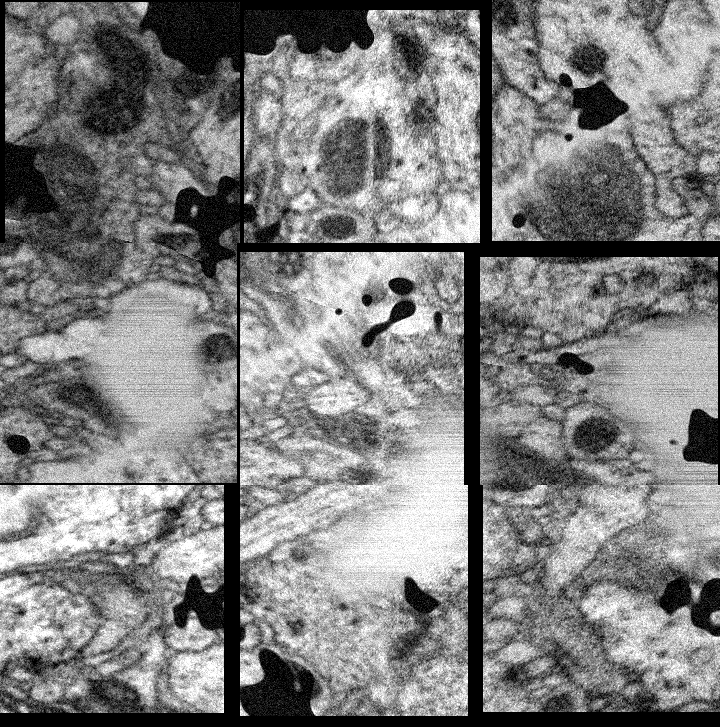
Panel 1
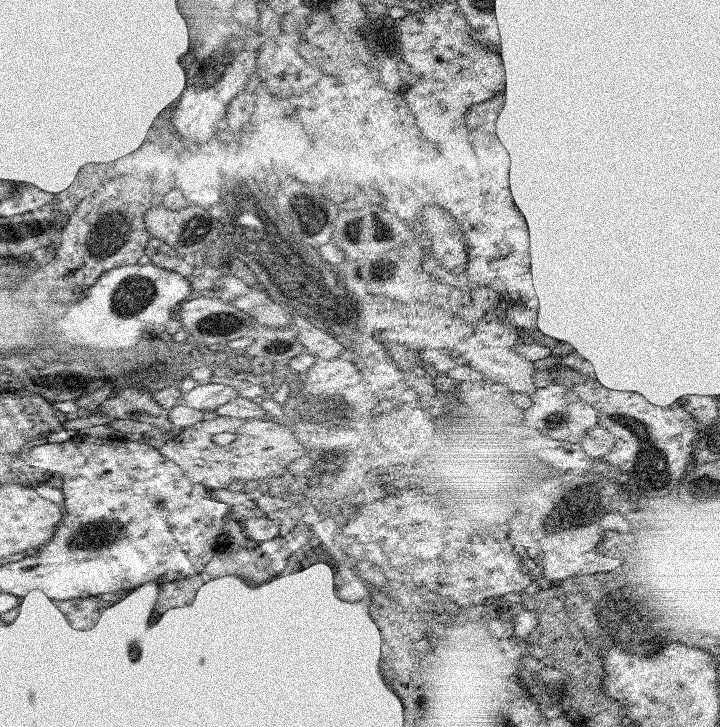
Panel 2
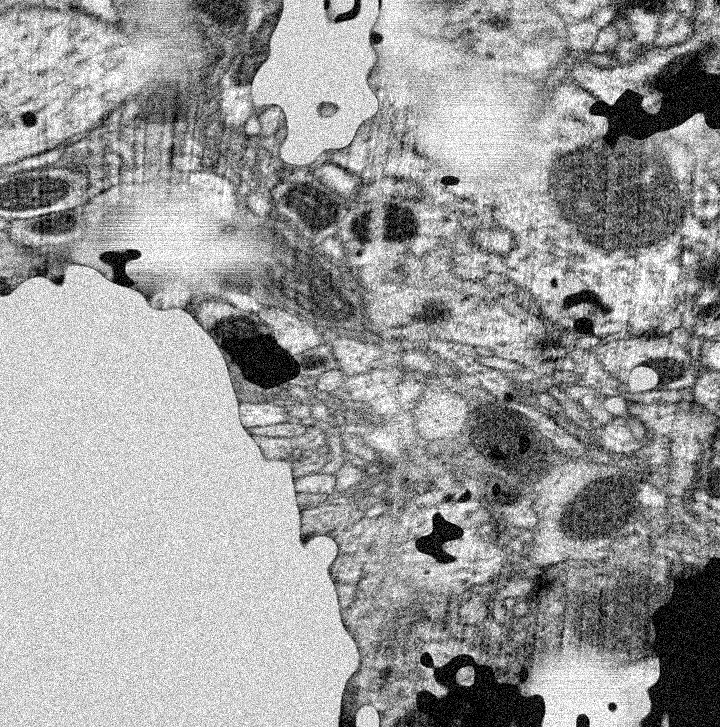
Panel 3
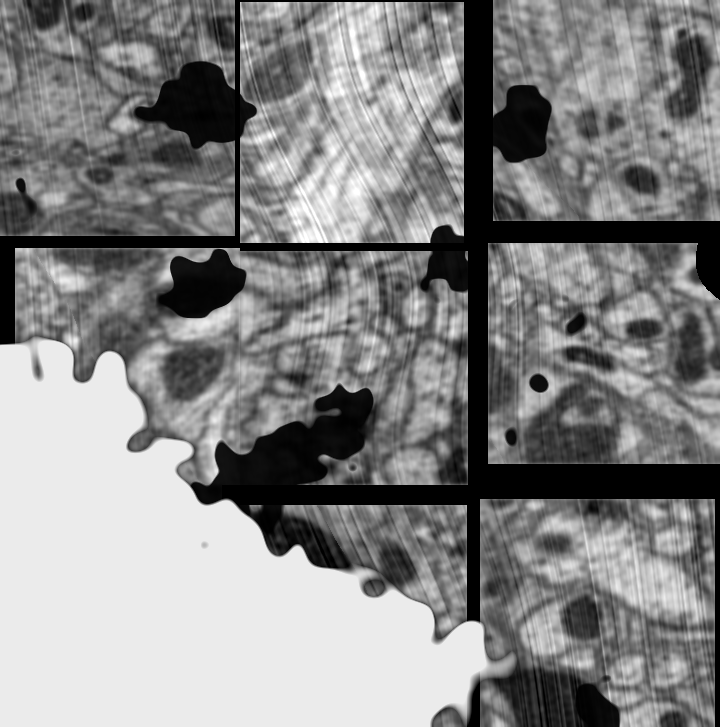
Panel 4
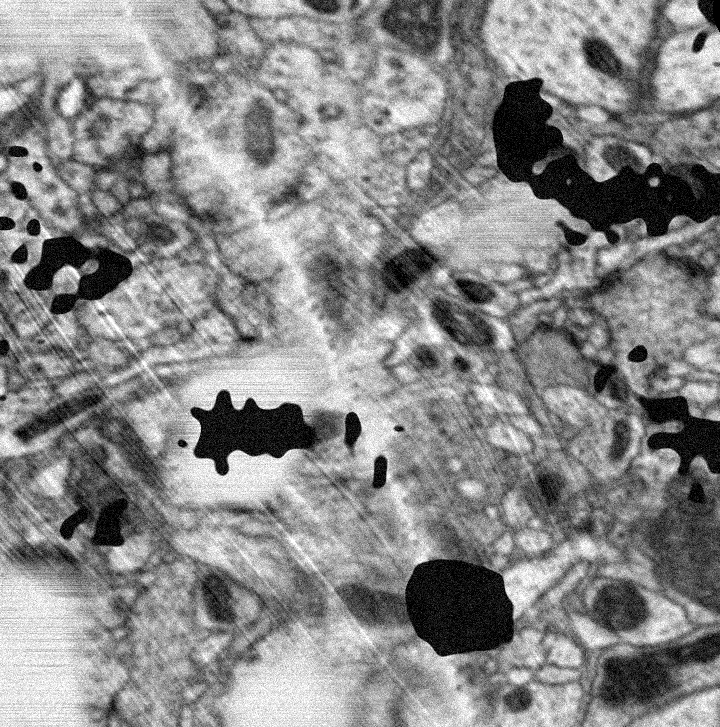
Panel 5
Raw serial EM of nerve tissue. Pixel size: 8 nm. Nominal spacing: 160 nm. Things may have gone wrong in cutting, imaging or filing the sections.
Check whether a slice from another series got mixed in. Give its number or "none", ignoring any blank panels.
none

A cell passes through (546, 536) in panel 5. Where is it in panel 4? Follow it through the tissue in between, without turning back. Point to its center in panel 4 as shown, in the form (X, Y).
(676, 541)

